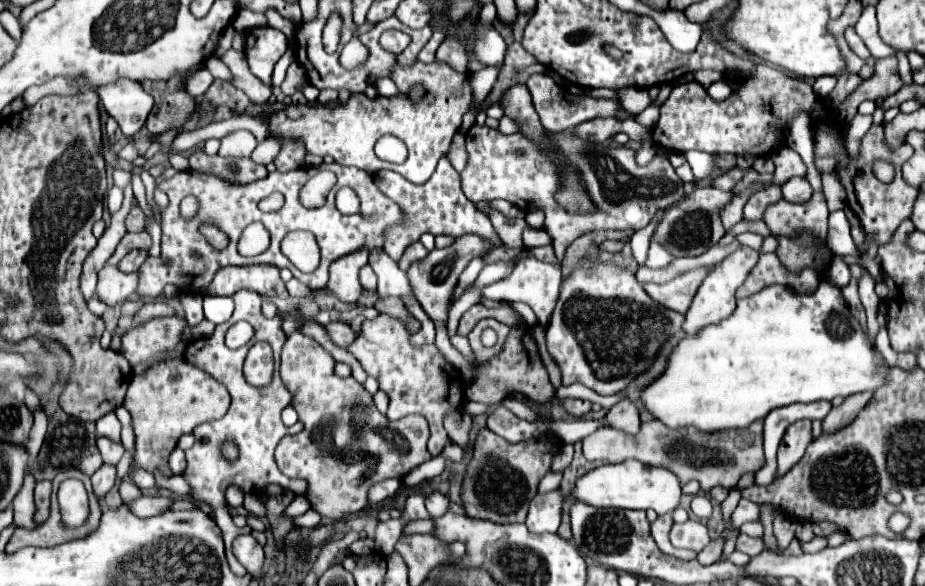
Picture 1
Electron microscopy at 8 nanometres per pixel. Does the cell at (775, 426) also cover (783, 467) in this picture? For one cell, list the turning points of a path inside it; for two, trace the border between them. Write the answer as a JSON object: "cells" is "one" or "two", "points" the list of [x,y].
{"cells":"two","points":[[776,476],[777,451],[788,426],[793,425],[794,422],[812,421]]}

